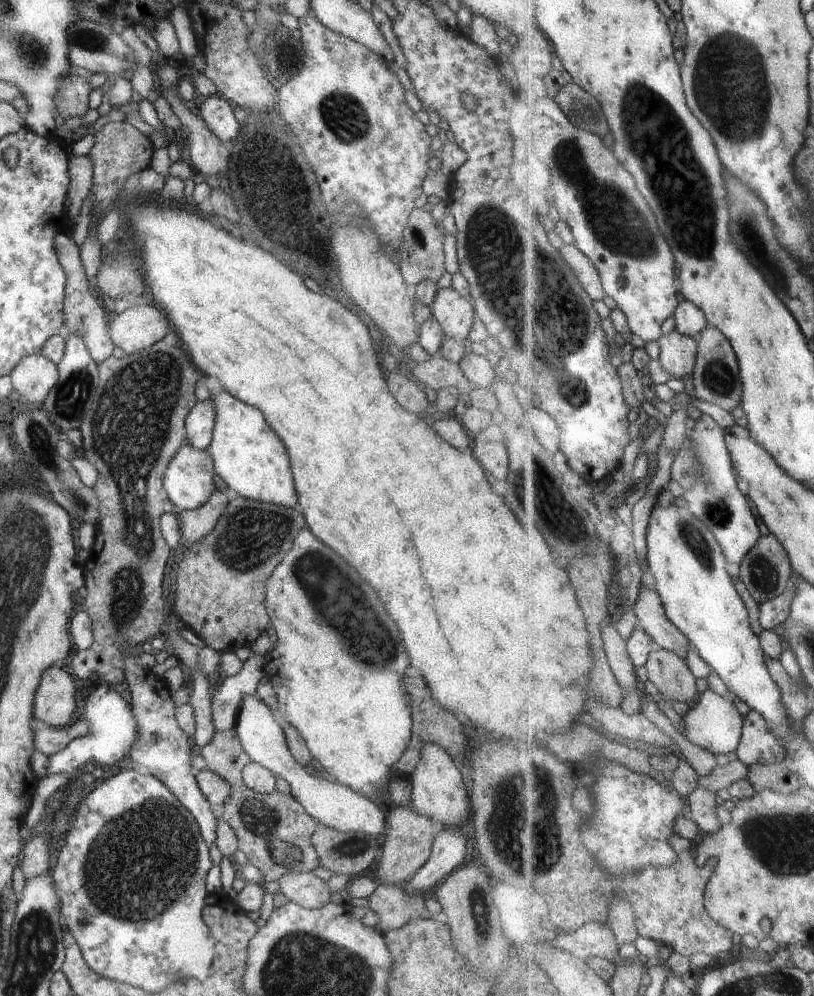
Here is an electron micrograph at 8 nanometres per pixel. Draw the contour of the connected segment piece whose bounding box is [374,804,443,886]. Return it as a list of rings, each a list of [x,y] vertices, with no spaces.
[[[410,804],[394,808],[388,818],[388,824],[385,824],[382,858],[374,872],[376,878],[382,880],[385,885],[392,886],[412,878],[428,860],[434,839],[442,829],[442,825],[437,821],[419,815]]]

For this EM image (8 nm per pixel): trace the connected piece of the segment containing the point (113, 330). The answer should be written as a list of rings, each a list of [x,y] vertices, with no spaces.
[[[156,304],[132,306],[108,323],[113,343],[126,355],[150,348],[171,329],[167,314]]]

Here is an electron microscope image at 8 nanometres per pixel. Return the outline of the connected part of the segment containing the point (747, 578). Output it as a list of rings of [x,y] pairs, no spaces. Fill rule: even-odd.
[[[772,532],[761,538],[735,571],[761,605],[784,595],[796,573],[788,549]]]

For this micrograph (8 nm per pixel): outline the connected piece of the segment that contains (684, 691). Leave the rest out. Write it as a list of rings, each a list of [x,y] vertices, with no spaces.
[[[656,648],[650,655],[647,670],[648,685],[674,701],[690,704],[699,695],[695,672],[688,661],[674,651]]]

